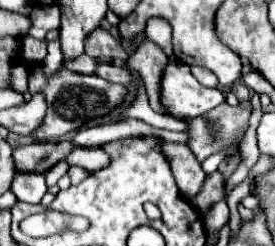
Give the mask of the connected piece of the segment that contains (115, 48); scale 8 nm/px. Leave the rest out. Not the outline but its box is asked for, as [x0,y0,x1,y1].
[86,27,128,61]

